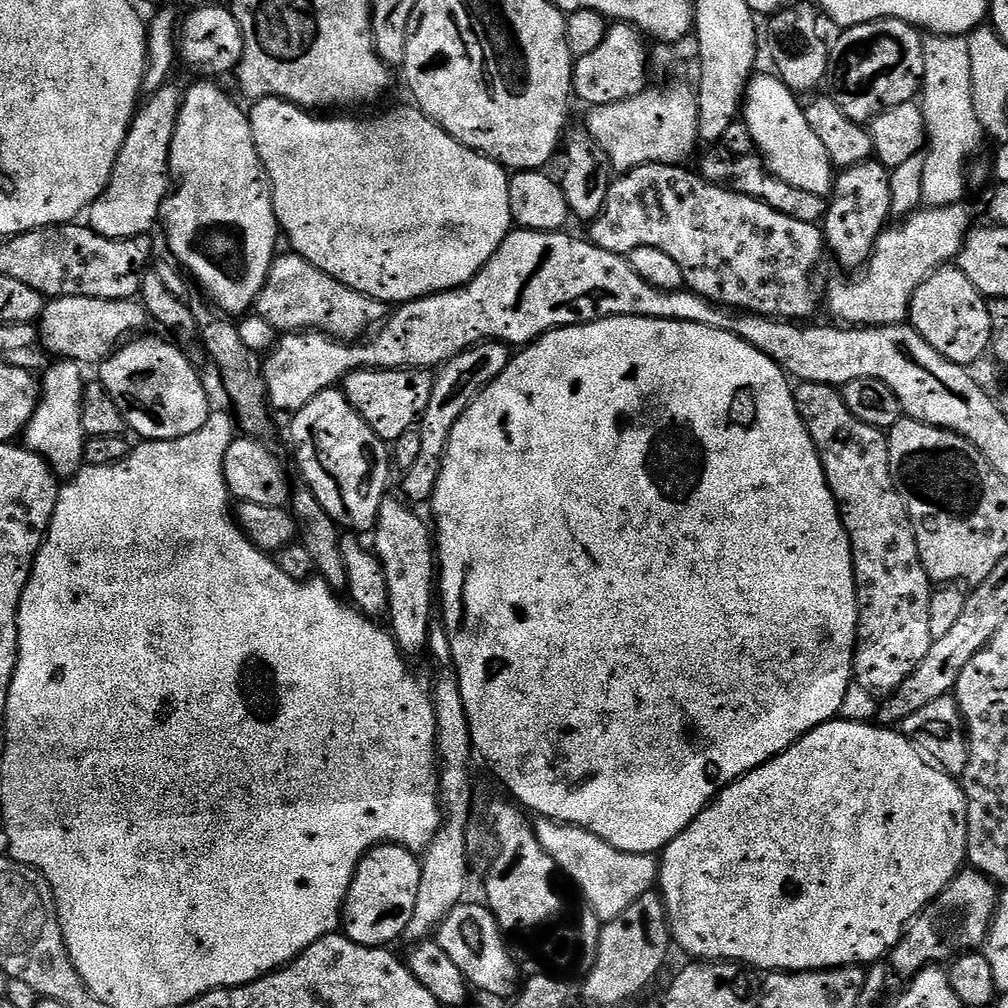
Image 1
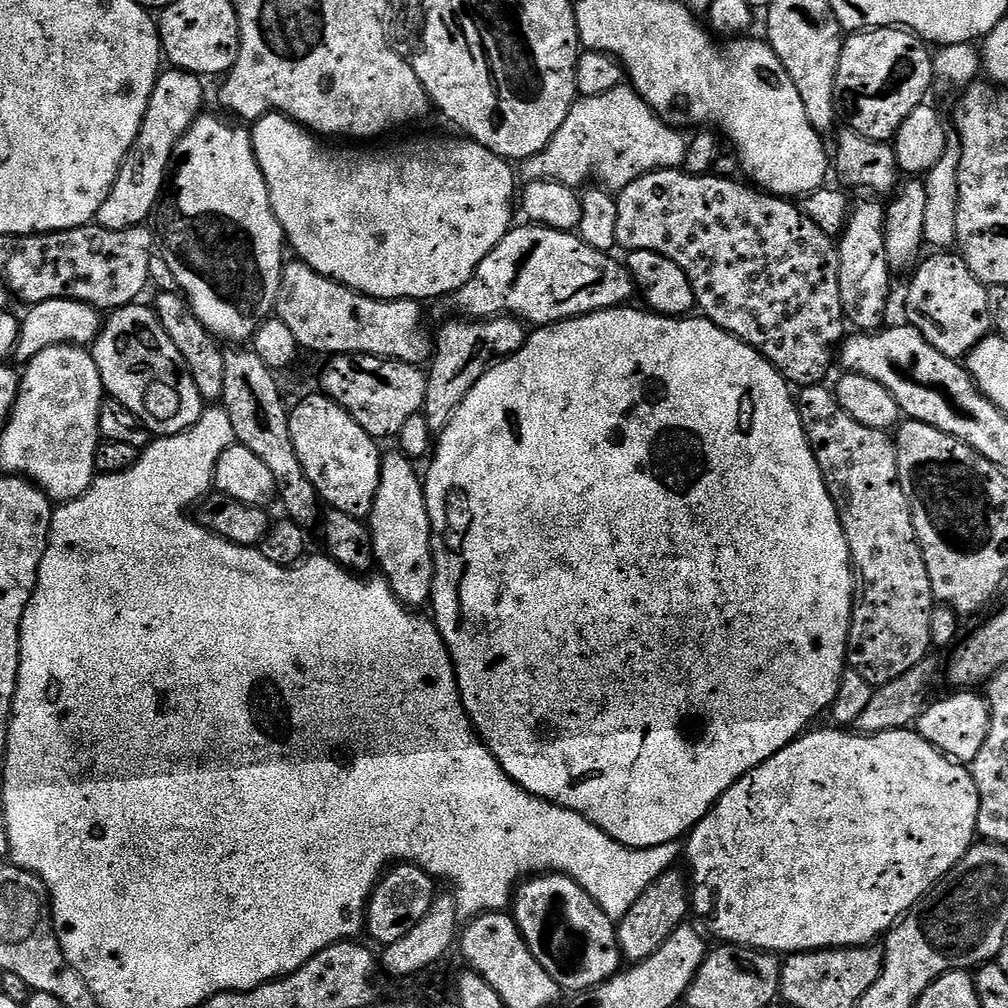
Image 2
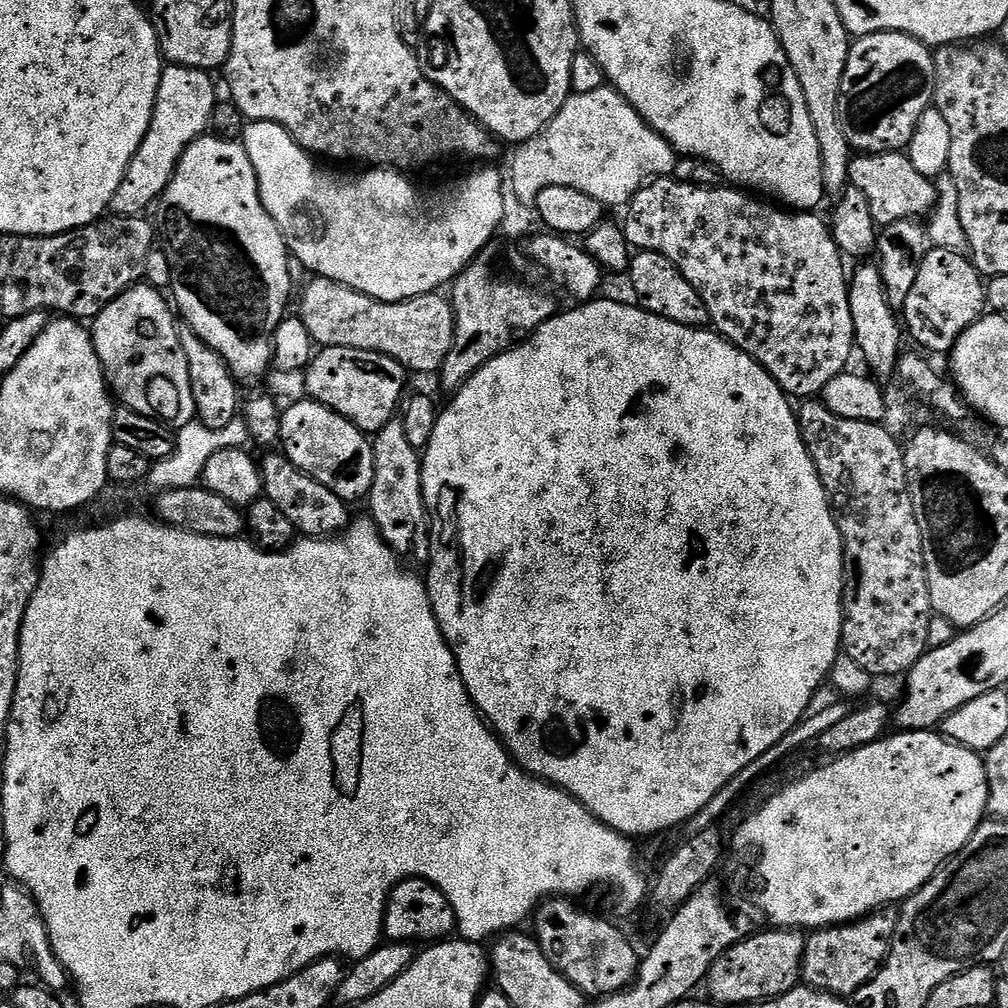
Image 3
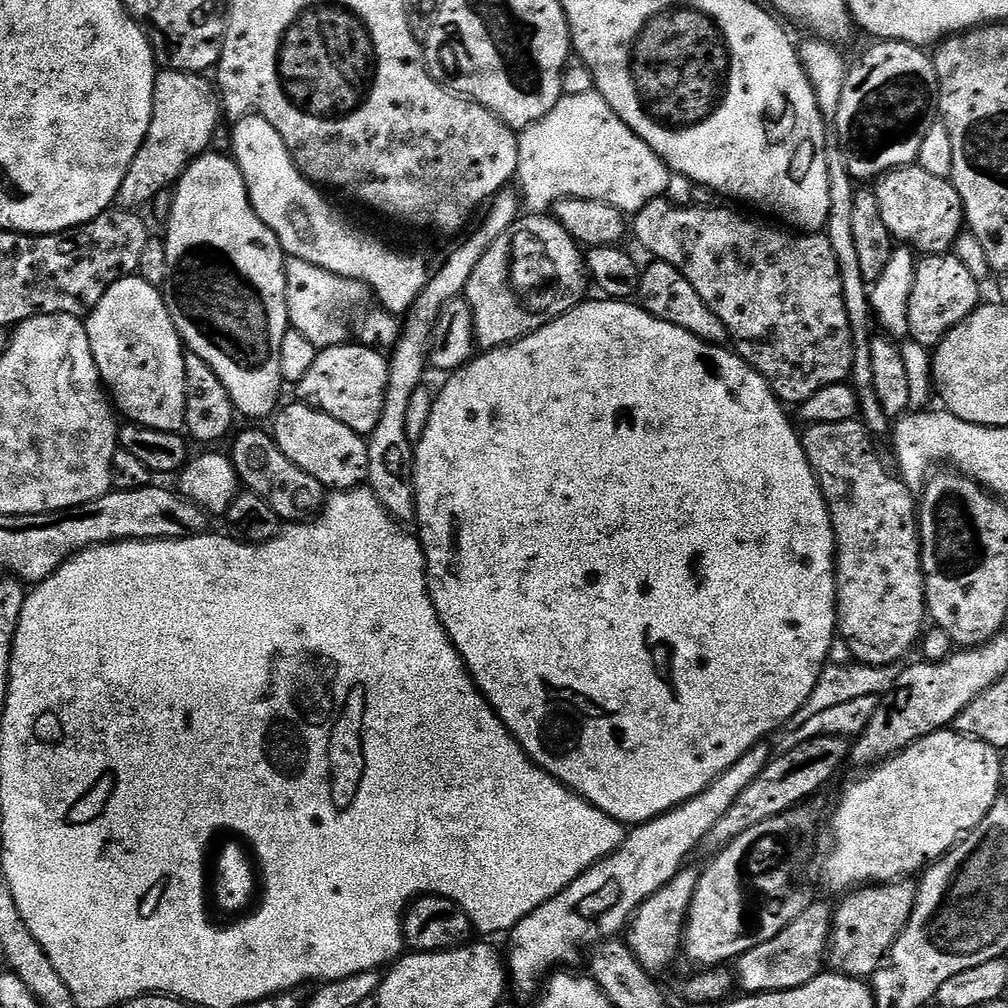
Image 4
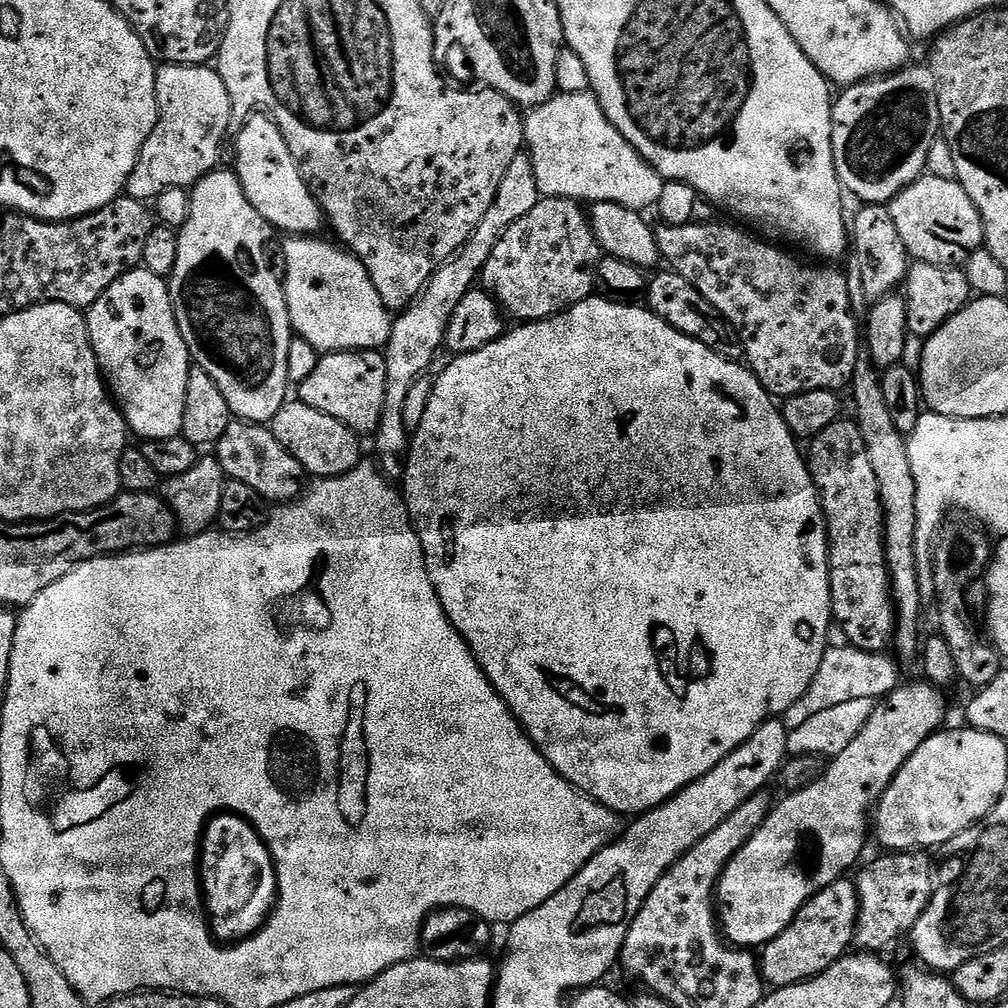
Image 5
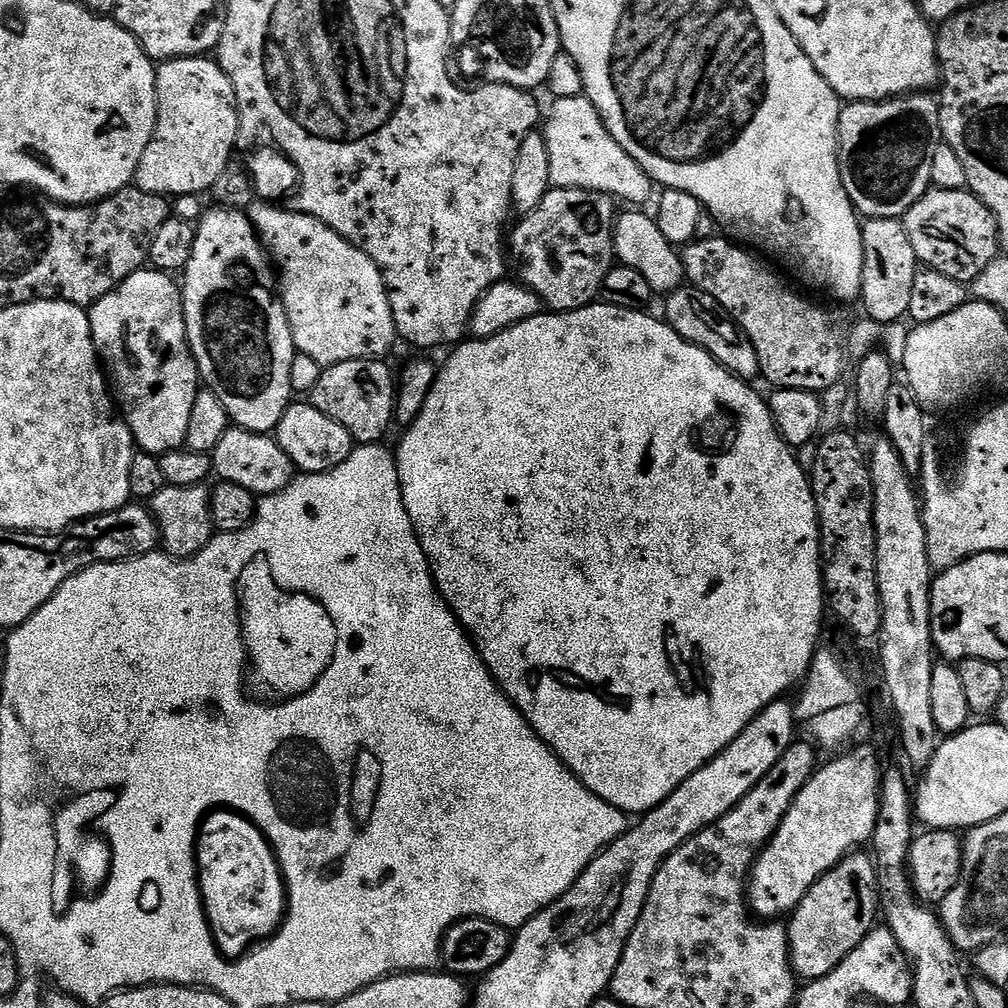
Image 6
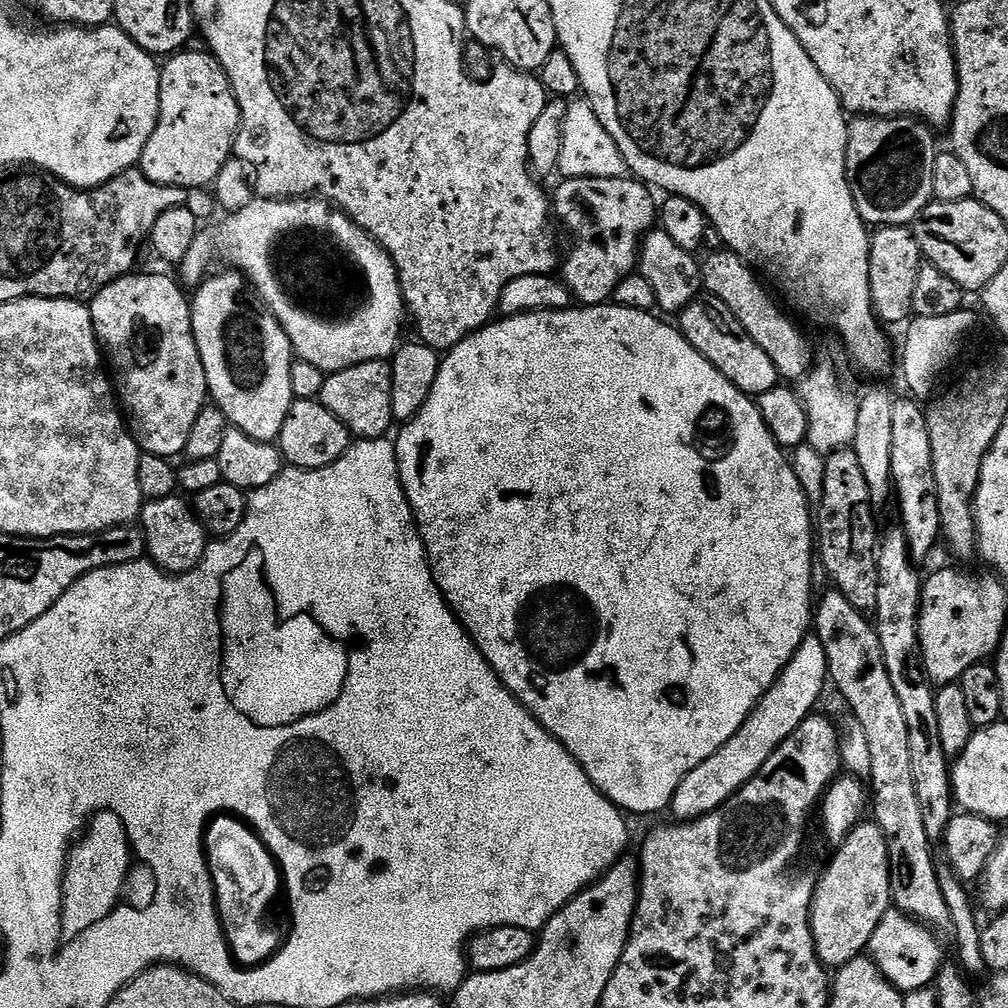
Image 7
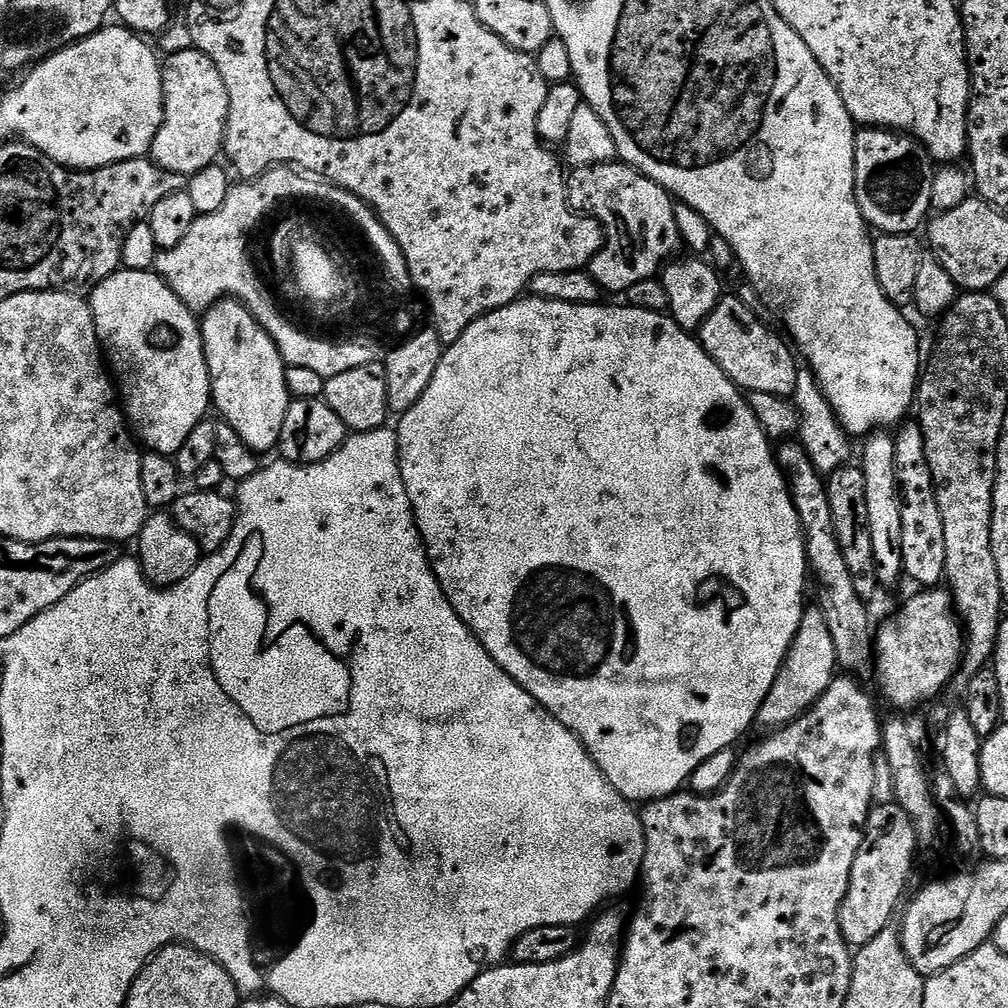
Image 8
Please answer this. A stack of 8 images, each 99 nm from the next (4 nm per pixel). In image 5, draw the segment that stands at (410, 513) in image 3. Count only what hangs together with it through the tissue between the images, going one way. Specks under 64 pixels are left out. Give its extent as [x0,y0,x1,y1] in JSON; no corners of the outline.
[374,150,541,481]

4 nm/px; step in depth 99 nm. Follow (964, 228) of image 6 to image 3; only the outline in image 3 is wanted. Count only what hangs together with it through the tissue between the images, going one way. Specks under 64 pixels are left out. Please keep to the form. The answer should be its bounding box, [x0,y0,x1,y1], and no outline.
[848,151,936,226]

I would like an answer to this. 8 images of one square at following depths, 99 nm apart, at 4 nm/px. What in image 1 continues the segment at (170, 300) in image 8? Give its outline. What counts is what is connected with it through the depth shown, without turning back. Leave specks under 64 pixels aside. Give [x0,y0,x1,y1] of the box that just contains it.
[99,335,210,441]

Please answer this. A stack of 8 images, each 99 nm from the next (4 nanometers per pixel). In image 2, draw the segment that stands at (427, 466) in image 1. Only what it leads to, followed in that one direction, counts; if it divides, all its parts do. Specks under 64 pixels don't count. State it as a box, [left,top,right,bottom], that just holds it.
[422,314,526,430]

